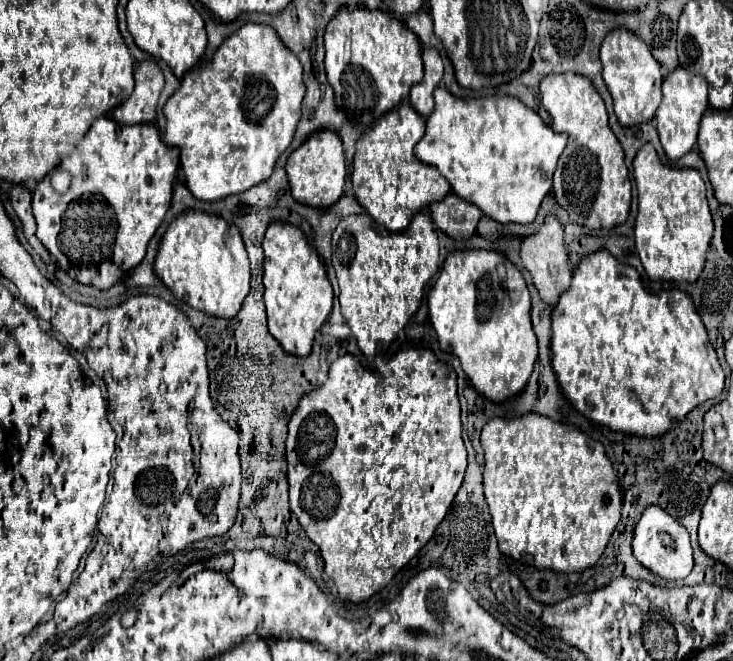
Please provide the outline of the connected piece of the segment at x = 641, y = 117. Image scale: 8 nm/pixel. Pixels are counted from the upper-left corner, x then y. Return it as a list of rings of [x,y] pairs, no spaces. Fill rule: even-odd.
[[[614,28],[606,34],[600,46],[600,60],[604,66],[604,82],[614,100],[614,112],[618,116],[618,122],[622,126],[636,126],[652,120],[662,100],[662,70],[658,60],[652,56],[648,44],[628,28]]]

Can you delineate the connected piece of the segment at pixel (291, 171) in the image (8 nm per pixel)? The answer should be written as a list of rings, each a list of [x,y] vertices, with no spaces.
[[[318,130],[312,132],[304,144],[294,150],[288,158],[286,164],[292,196],[312,208],[328,208],[332,206],[344,190],[344,180],[346,180],[346,162],[344,162],[344,150],[342,150],[342,140],[334,130]]]

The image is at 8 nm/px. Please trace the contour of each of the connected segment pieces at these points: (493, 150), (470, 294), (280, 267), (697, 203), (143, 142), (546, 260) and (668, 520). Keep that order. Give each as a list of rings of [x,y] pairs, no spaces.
[[[444,86],[434,90],[436,106],[426,118],[426,134],[416,144],[416,156],[440,170],[452,190],[474,202],[486,216],[508,224],[534,222],[542,198],[552,188],[552,174],[566,148],[566,134],[554,132],[518,98],[459,98]]]
[[[494,250],[452,252],[426,302],[440,348],[460,358],[462,370],[480,394],[504,402],[524,390],[538,358],[538,344],[530,322],[530,292],[514,264]]]
[[[272,222],[262,240],[264,248],[264,304],[268,312],[268,330],[280,346],[294,356],[308,356],[314,334],[332,312],[334,292],[320,256],[308,244],[302,230],[288,222]]]
[[[650,142],[634,158],[634,180],[638,188],[638,216],[634,224],[636,252],[650,280],[694,282],[704,268],[706,250],[714,232],[706,202],[706,184],[694,168],[664,166]]]
[[[108,116],[98,118],[72,154],[58,166],[58,170],[68,170],[72,174],[70,190],[62,196],[56,194],[50,186],[50,176],[44,176],[34,188],[32,210],[38,224],[38,240],[74,280],[108,290],[146,256],[146,246],[170,208],[178,164],[178,148],[164,144],[154,124],[122,126]]]
[[[546,216],[542,228],[532,236],[524,238],[520,258],[526,270],[532,274],[532,280],[534,280],[534,286],[538,288],[540,298],[546,304],[554,306],[562,296],[562,292],[570,288],[570,278],[572,278],[572,268],[568,264],[568,250],[564,244],[564,226],[556,220],[556,216]]]
[[[656,504],[648,506],[640,522],[636,524],[632,554],[644,568],[648,568],[654,576],[660,576],[664,580],[684,580],[692,572],[692,546],[688,530]]]

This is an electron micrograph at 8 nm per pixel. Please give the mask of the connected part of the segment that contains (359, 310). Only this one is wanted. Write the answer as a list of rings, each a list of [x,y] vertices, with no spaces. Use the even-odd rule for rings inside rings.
[[[418,212],[414,214],[406,230],[390,232],[368,214],[346,216],[342,218],[342,222],[332,234],[332,266],[336,270],[338,286],[340,286],[338,300],[342,306],[342,316],[350,326],[352,334],[356,336],[360,350],[368,358],[372,358],[378,354],[378,350],[388,348],[396,338],[396,334],[408,324],[410,316],[420,306],[426,282],[438,270],[438,236],[436,236],[434,222],[428,212]]]

